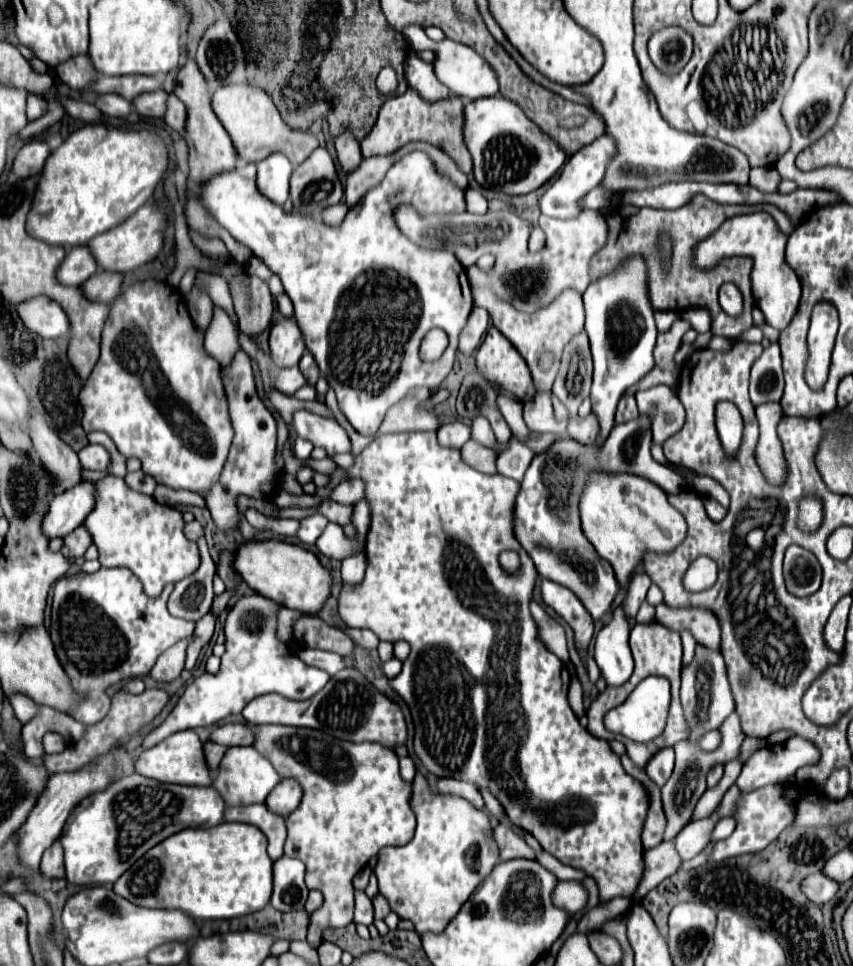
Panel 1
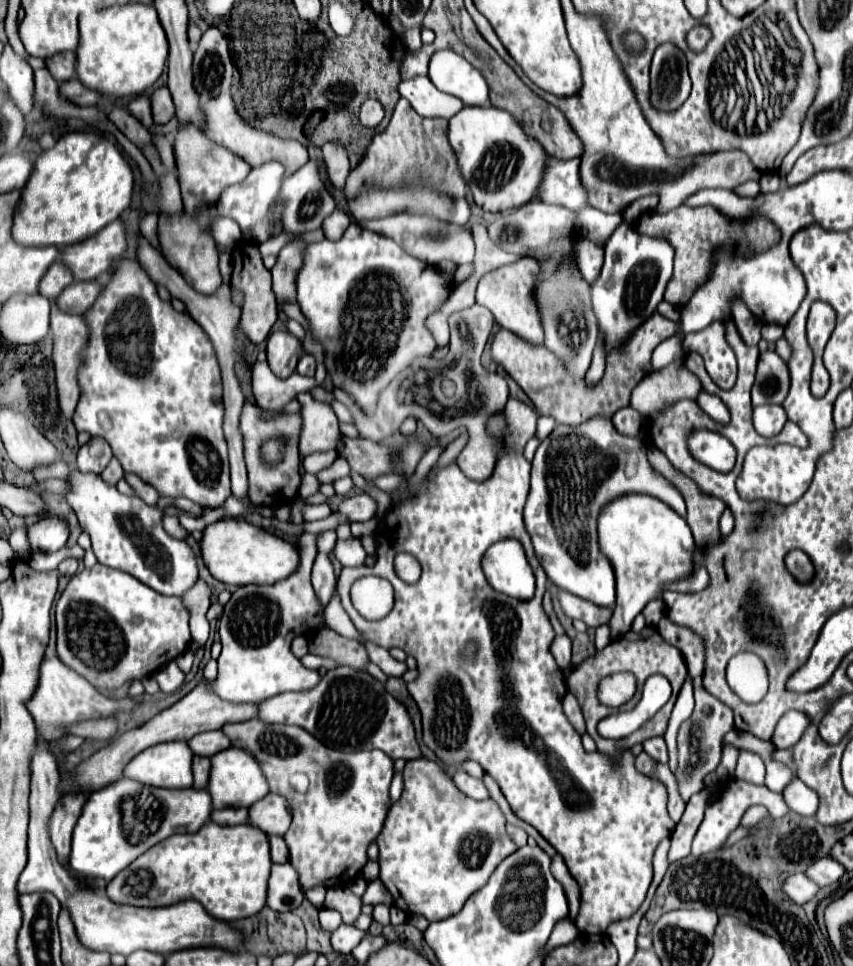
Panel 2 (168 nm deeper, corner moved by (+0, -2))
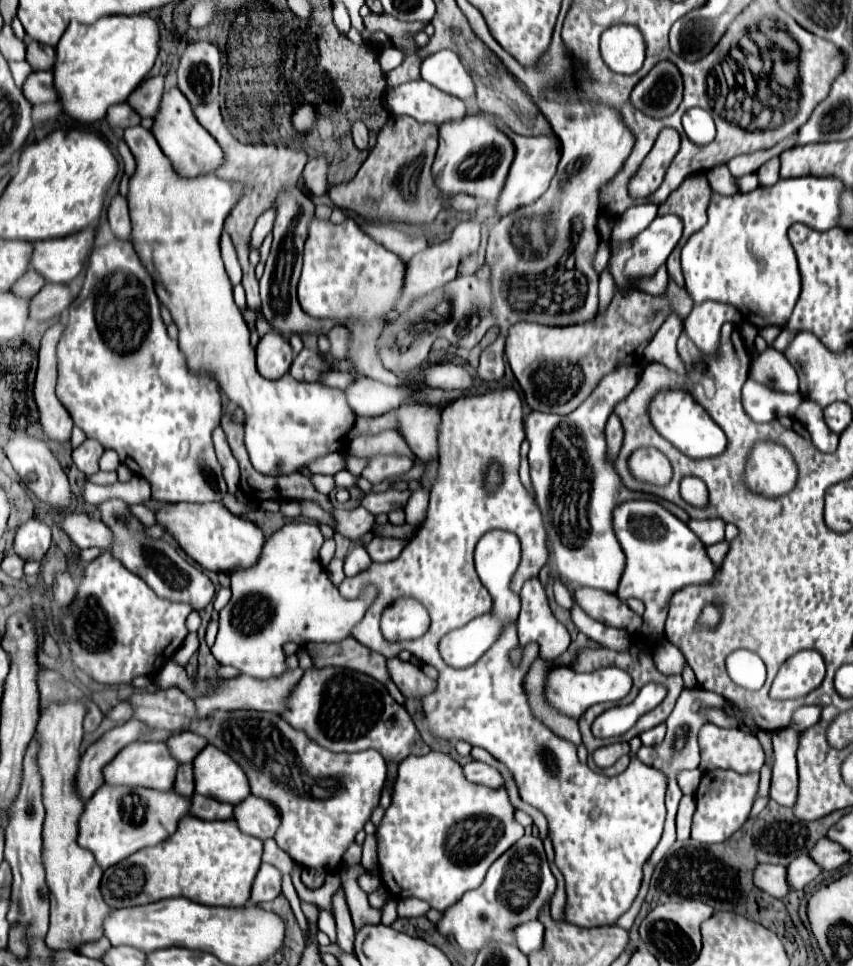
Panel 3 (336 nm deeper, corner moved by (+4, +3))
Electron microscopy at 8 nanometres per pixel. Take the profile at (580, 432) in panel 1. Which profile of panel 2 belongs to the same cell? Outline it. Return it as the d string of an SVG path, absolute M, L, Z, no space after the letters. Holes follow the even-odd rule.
M653 312L619 348L613 348L607 352L607 368L605 376L591 388L583 378L579 380L577 376L569 374L565 368L565 362L559 360L555 354L551 354L545 346L535 346L523 340L521 336L509 332L509 330L499 330L491 354L495 362L499 362L507 374L523 388L523 392L531 398L539 414L553 416L559 424L581 424L589 420L589 416L603 414L613 416L615 410L629 406L629 396L631 390L647 376L651 370L651 354L657 344L663 340L671 338L677 332L677 326L663 318L659 312Z

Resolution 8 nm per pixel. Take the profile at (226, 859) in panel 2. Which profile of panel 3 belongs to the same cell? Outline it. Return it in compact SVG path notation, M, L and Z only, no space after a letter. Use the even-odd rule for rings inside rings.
M187 815L177 831L159 845L145 847L109 867L101 879L101 893L109 907L145 905L167 897L187 897L201 905L243 907L259 871L263 841L239 831L235 819L203 821Z

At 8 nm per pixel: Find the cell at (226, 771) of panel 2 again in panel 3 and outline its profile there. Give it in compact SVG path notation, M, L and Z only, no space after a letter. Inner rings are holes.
M207 745L195 759L195 793L237 805L251 795L245 771L229 755Z

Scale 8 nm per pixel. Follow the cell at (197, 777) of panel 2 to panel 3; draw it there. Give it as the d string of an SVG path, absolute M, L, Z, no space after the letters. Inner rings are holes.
M181 763L179 771L177 771L177 779L175 779L175 787L177 793L181 795L193 795L195 791L195 781L193 781L193 763Z

